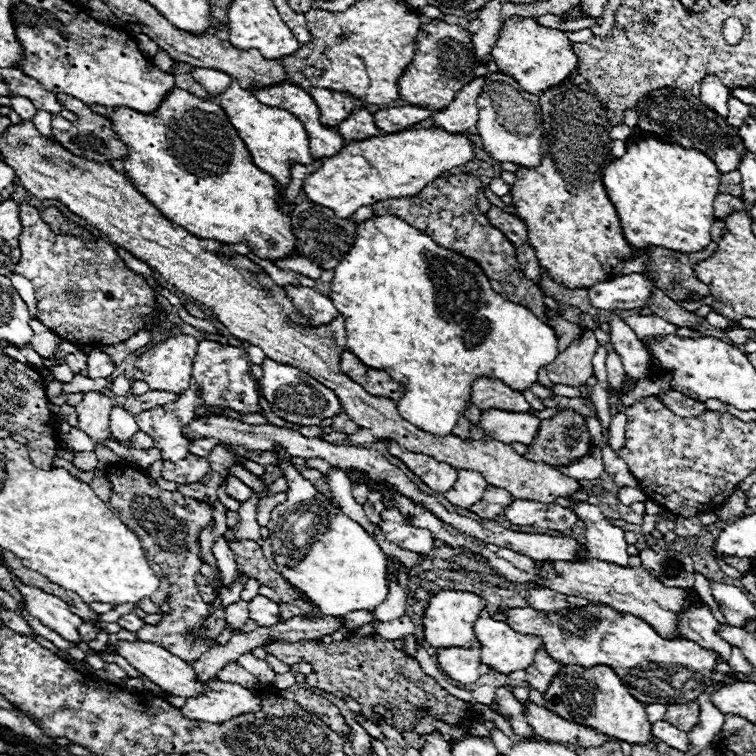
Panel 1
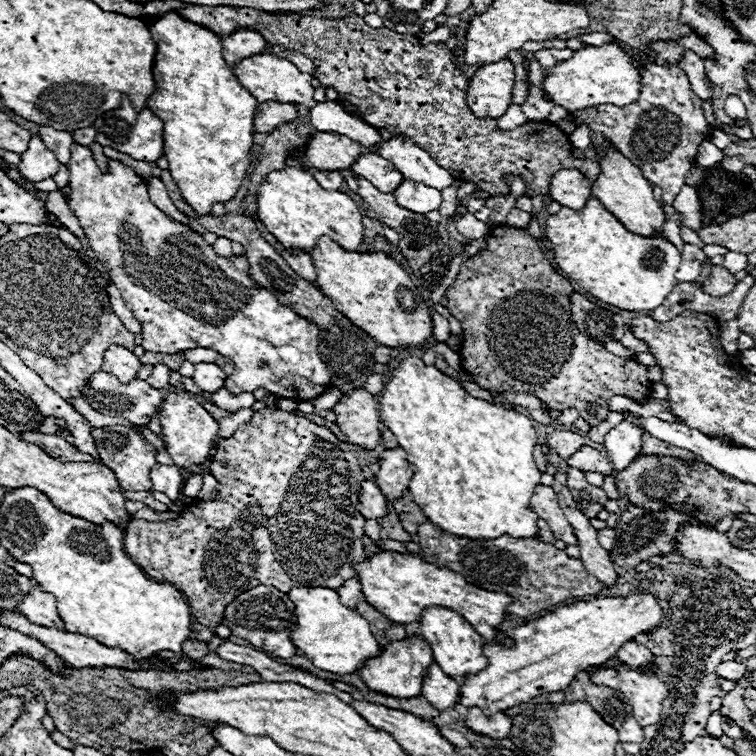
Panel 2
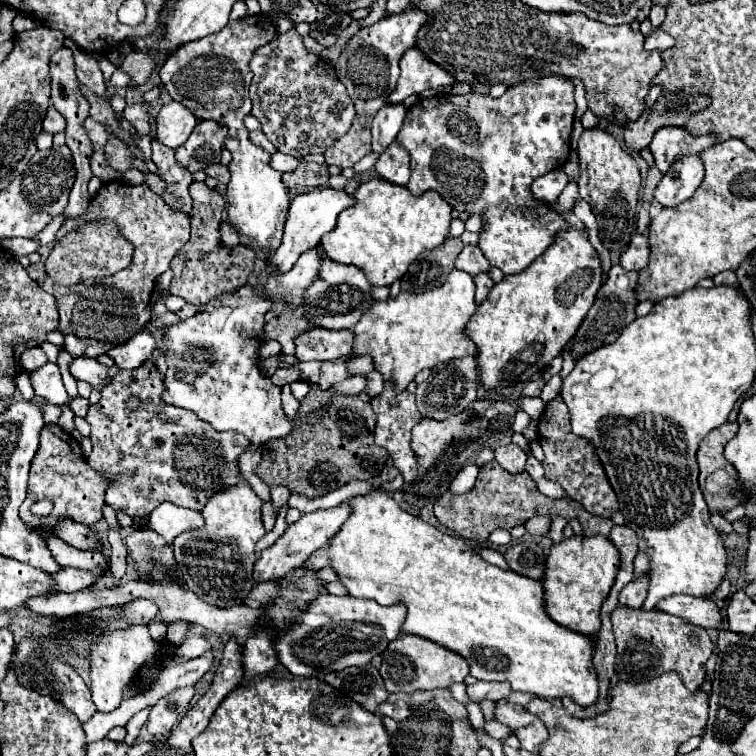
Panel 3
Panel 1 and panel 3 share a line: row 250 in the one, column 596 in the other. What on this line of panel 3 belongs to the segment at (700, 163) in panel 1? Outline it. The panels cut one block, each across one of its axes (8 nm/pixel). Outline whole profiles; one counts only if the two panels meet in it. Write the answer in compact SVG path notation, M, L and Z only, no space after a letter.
M386 492L356 496L350 498L348 504L352 506L352 514L330 540L328 558L330 568L338 574L350 596L372 598L380 606L404 604L406 620L400 632L428 638L430 642L460 654L476 680L508 680L512 690L530 692L542 698L570 696L580 706L596 702L598 678L596 670L592 670L594 642L550 622L548 614L544 614L544 588L538 580L520 576L512 570L500 570L482 560L462 538L444 534L416 516L404 516Z

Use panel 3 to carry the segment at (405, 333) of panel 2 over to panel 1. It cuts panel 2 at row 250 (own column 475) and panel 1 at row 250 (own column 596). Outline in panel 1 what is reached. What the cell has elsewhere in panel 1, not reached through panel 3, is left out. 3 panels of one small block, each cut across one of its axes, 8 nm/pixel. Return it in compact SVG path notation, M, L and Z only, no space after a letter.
M174 86L154 114L118 106L108 120L128 148L126 160L122 160L126 176L140 194L146 194L146 198L150 198L150 202L170 218L170 222L184 226L198 238L214 238L224 244L246 244L264 260L292 256L294 236L290 230L290 218L288 212L276 204L280 184L254 166L236 128L228 122L224 110L216 102L196 98Z

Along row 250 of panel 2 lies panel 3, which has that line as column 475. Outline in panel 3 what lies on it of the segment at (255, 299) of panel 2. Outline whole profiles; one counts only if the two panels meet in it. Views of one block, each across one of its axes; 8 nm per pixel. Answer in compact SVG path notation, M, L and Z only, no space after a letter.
M538 78L536 82L520 82L520 86L508 88L508 92L496 100L484 94L442 94L418 100L408 110L402 130L396 136L396 142L404 144L410 152L412 176L406 188L414 196L434 190L456 212L482 216L484 226L478 240L480 250L492 266L504 272L504 276L516 274L530 266L530 262L534 262L554 242L556 234L570 228L570 224L550 205L548 207L532 196L530 186L534 178L568 162L574 112L574 84L568 78Z

